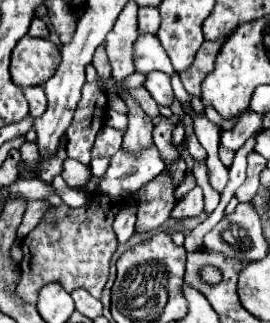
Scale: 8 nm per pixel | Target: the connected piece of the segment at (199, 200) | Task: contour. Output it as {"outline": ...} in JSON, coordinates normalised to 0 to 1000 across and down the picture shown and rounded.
{"outline":[[[722,576],[707,594],[693,594],[663,632],[641,644],[633,656],[633,675],[656,675],[656,681],[678,681],[678,675],[715,675],[715,669],[737,669],[752,656],[752,594],[737,576]]]}

